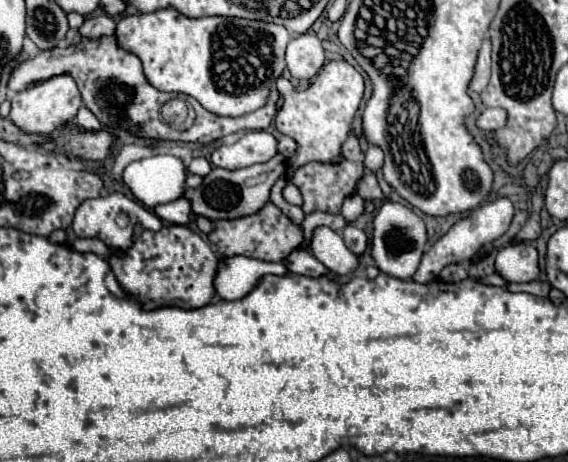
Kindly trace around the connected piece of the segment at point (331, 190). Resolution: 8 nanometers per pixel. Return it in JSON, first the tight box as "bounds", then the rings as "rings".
{"bounds":[292,135,364,213],"rings":[[[350,135],[346,139],[346,143],[342,145],[342,155],[344,155],[342,163],[336,163],[336,165],[332,165],[332,163],[308,163],[308,165],[302,165],[294,173],[292,183],[300,189],[300,193],[304,197],[304,205],[302,205],[304,213],[312,213],[312,211],[340,213],[342,201],[354,193],[356,183],[362,177],[362,169],[364,169],[364,165],[362,165],[364,153],[362,153],[360,143],[354,135]]]}

